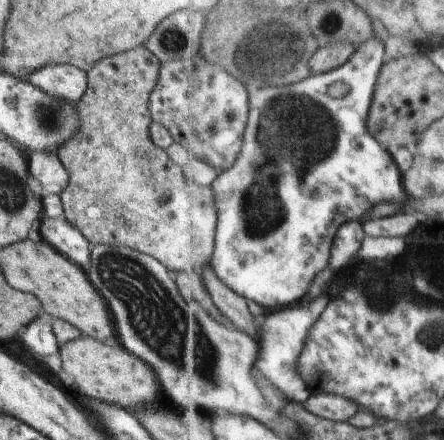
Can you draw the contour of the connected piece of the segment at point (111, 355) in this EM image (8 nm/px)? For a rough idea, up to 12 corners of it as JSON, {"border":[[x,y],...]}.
{"border":[[117,342],[58,344],[81,396],[135,413],[157,405],[151,368]]}

